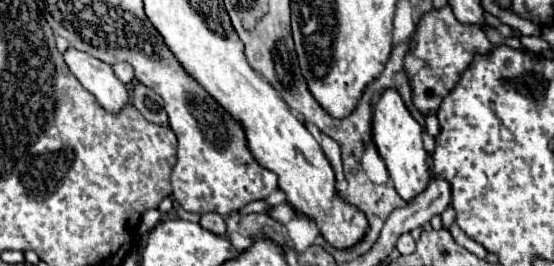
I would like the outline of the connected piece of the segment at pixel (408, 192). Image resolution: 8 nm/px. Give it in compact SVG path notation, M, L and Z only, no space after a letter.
M394 88L382 90L378 100L372 104L372 126L374 126L374 144L386 162L396 192L404 200L412 200L416 194L420 194L426 188L430 180L430 170L426 164L428 154L422 146L422 136L420 136L422 126L412 118L402 96Z

